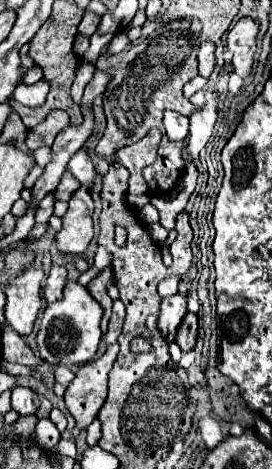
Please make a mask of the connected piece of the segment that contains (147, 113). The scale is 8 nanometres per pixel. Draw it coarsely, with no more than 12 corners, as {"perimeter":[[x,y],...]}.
{"perimeter":[[164,29],[96,67],[106,131],[98,155],[152,127],[166,109],[198,107],[182,87],[198,75],[190,29]]}

